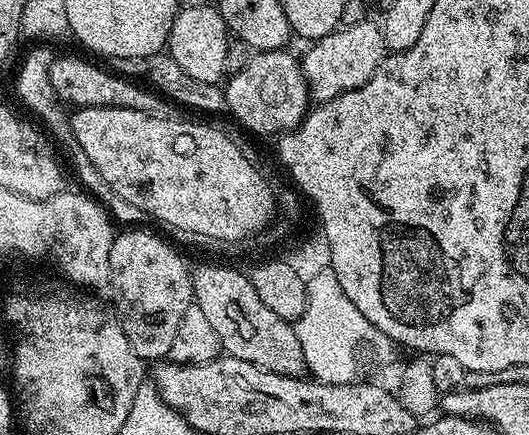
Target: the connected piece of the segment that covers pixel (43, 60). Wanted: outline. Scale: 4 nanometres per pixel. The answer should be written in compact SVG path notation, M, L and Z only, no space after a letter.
M36 46L33 48L36 49L21 62L20 73L16 76L17 98L33 112L31 115L38 121L39 127L47 133L53 145L63 153L66 160L66 155L68 155L68 160L72 163L72 168L76 171L77 178L85 184L83 187L104 205L113 221L120 223L121 220L121 222L124 223L121 225L124 226L143 225L145 223L143 220L146 220L146 213L142 210L138 210L138 206L127 204L126 201L123 200L106 182L106 178L102 178L102 174L98 174L98 170L92 165L90 158L86 158L82 146L78 146L78 138L74 138L74 130L72 129L69 109L66 107L65 101L61 100L59 94L57 94L54 90L54 86L50 82L50 66L54 59L54 53L48 49L51 47Z

